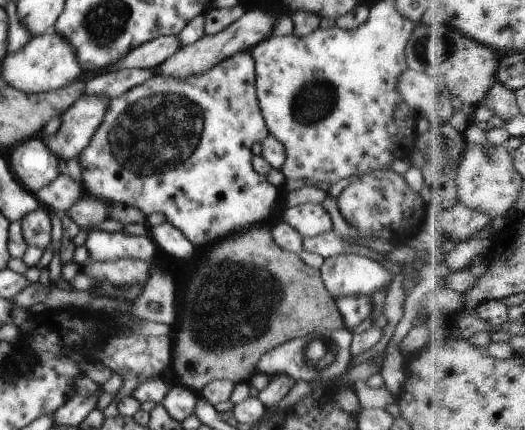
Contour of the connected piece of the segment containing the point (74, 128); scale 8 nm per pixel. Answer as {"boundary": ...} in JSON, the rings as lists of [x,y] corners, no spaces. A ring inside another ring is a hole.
{"boundary":[[[97,96],[79,98],[62,113],[62,122],[57,132],[42,139],[46,146],[65,162],[75,159],[88,145],[108,108],[109,100]]]}

